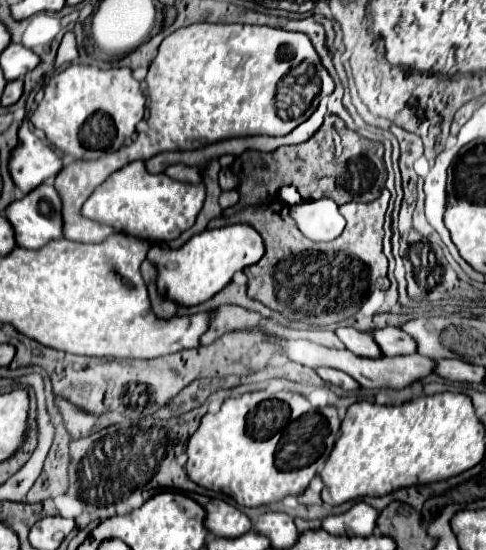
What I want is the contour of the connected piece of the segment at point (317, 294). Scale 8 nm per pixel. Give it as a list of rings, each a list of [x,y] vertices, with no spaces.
[[[384,188],[374,202],[344,204],[342,216],[346,218],[346,228],[332,242],[310,242],[306,236],[302,236],[290,218],[290,206],[280,198],[266,206],[244,208],[230,218],[220,216],[212,220],[208,228],[238,222],[252,226],[262,236],[266,252],[256,264],[244,268],[248,278],[248,296],[262,302],[270,310],[280,312],[288,320],[326,326],[354,316],[376,288],[386,290],[390,286],[386,276],[388,260],[382,252],[382,224],[388,200],[390,192]]]

